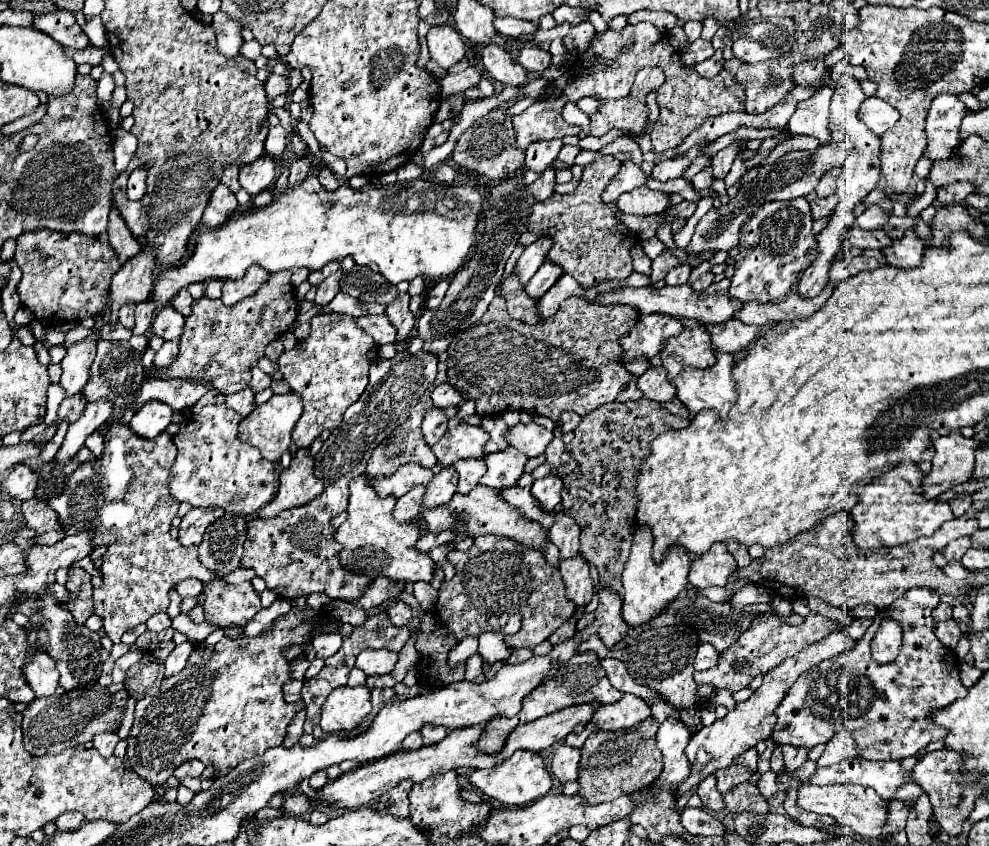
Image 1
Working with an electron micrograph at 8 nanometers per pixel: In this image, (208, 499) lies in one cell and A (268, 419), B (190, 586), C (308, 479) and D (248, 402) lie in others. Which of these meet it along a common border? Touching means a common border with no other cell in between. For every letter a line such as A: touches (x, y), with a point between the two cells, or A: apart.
A: touches (252, 445)
B: apart
C: touches (272, 498)
D: touches (234, 409)

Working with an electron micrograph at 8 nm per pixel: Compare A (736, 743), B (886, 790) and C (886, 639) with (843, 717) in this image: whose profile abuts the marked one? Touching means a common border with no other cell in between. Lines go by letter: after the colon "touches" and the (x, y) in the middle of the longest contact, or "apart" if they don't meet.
A: touches (796, 680)
B: touches (880, 760)
C: touches (900, 644)

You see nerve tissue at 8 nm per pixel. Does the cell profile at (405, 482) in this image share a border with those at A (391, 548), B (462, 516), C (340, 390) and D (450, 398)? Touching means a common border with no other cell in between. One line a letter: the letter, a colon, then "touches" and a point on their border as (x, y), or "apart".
A: touches (376, 490)
B: apart
C: apart
D: apart

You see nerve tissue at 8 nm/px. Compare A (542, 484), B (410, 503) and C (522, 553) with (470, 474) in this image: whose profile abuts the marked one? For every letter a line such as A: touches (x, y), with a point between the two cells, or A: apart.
A: apart
B: apart
C: apart

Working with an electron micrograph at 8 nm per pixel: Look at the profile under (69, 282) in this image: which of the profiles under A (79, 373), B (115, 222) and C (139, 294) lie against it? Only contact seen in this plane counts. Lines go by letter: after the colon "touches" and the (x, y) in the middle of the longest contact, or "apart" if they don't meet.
A: touches (103, 307)
B: touches (115, 252)
C: touches (111, 278)

